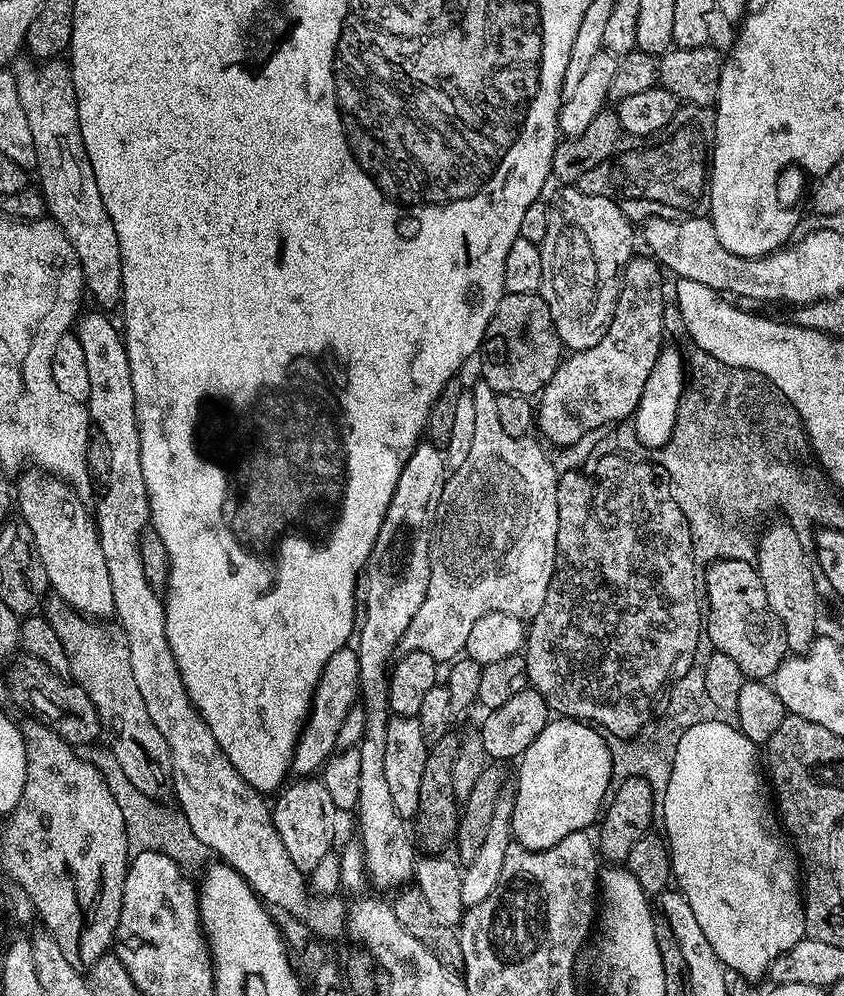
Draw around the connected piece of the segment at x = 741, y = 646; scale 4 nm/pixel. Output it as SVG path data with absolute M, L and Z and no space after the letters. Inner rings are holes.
M714 560L707 568L708 573L702 576L702 592L706 597L706 636L712 639L711 647L727 654L745 678L767 681L776 675L778 666L789 651L782 622L766 598L766 589L762 587L762 578L755 563Z

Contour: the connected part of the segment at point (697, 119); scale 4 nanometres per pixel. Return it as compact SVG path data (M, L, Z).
M697 104L677 107L674 118L665 126L663 132L641 139L637 148L625 147L615 153L610 164L612 180L616 183L615 195L621 201L641 200L644 204L661 204L662 207L669 208L664 210L684 218L701 215L710 204L710 149L715 131L716 113L711 107L703 108Z

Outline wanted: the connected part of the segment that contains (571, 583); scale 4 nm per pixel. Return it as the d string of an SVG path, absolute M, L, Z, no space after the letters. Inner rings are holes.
M616 452L603 453L594 464L594 472L588 474L578 470L564 471L559 475L556 484L558 494L558 538L555 540L555 568L551 575L550 590L546 594L546 602L542 602L542 610L531 617L526 628L526 643L522 649L522 657L527 672L527 683L535 688L546 702L549 713L560 718L585 721L605 733L622 740L631 740L639 730L653 719L652 699L665 691L669 681L675 681L688 670L696 660L702 640L702 612L694 612L694 626L684 626L690 622L690 616L682 614L682 581L680 568L684 572L698 572L698 562L693 554L692 535L689 523L682 514L681 507L673 496L672 483L668 472L658 462L642 462ZM660 508L668 512L668 516L660 516Z

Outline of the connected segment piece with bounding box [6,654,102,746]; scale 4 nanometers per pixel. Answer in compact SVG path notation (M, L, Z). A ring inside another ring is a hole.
M20 654L15 657L7 665L8 671L8 692L21 704L24 708L33 708L37 712L41 721L47 722L51 728L57 732L60 737L68 741L73 746L81 746L80 744L92 744L99 738L100 732L102 736L102 725L100 715L96 712L94 702L90 702L90 698L86 694L86 690L82 690L82 686L73 682L71 679L58 675L54 670L50 670L50 666L46 666L46 662L38 662L38 658L27 654Z

